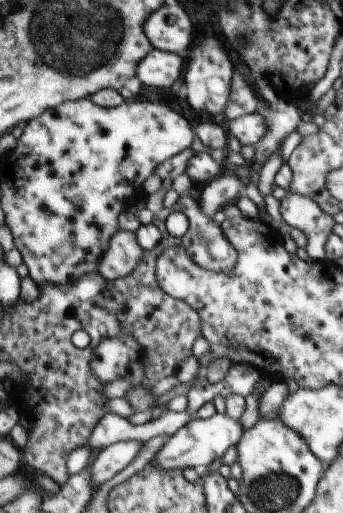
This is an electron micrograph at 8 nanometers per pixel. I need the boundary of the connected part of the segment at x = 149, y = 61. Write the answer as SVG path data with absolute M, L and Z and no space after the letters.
M153 49L141 62L137 70L137 78L145 86L169 88L183 74L183 58L169 51Z

